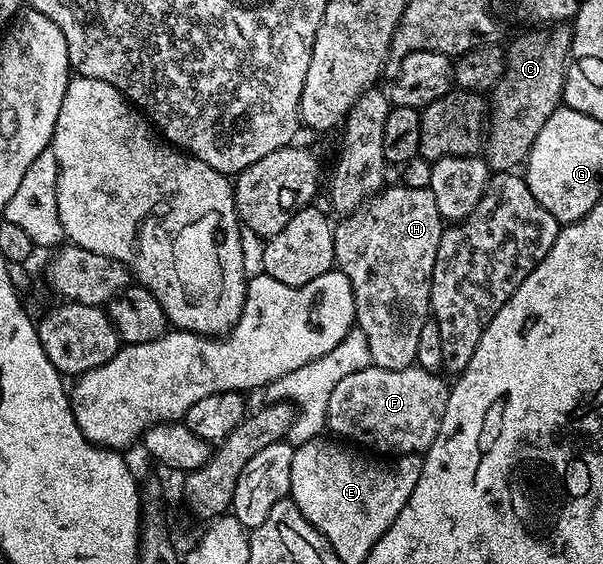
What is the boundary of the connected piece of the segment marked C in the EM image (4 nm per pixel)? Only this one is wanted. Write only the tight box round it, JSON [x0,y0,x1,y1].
[484,23,574,173]

